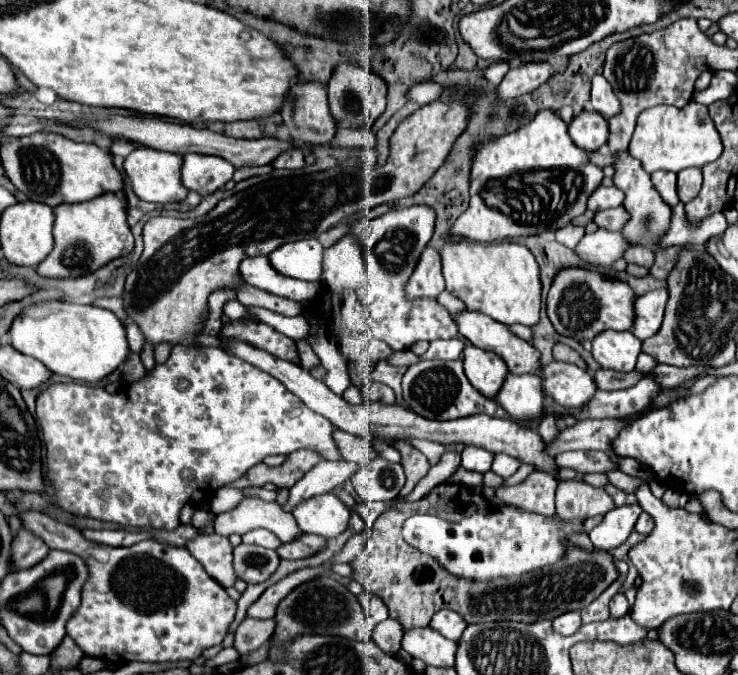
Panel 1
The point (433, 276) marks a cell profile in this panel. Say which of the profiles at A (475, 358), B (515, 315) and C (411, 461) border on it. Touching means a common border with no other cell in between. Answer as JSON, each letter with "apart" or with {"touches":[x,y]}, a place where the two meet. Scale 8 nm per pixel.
{"A":"apart","B":{"touches":[441,269]},"C":"apart"}

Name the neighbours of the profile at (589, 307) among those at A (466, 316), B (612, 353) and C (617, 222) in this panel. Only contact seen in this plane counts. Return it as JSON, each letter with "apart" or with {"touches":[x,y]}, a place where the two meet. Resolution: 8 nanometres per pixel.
{"A":"apart","B":{"touches":[610,329]},"C":"apart"}

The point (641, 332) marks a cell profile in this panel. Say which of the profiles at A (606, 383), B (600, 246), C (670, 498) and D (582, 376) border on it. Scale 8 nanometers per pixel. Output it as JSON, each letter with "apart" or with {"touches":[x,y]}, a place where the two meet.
{"A":"apart","B":"apart","C":"apart","D":"apart"}

